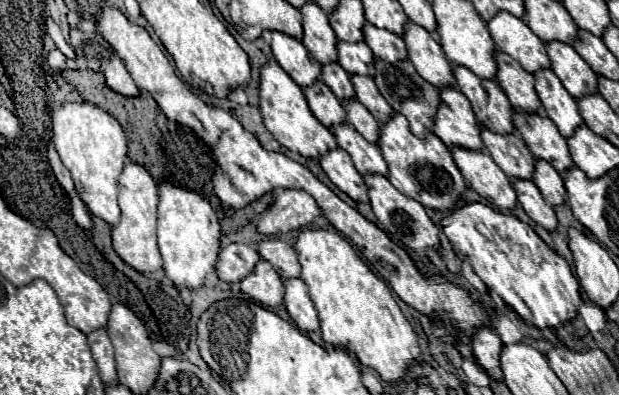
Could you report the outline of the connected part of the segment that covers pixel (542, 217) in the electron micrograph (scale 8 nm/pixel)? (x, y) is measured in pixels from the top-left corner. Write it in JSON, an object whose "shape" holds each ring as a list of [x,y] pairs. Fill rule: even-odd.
{"shape":[[[512,180],[512,188],[518,194],[518,202],[524,208],[524,212],[538,224],[542,224],[548,232],[556,228],[556,214],[554,210],[544,202],[540,190],[532,180]]]}

